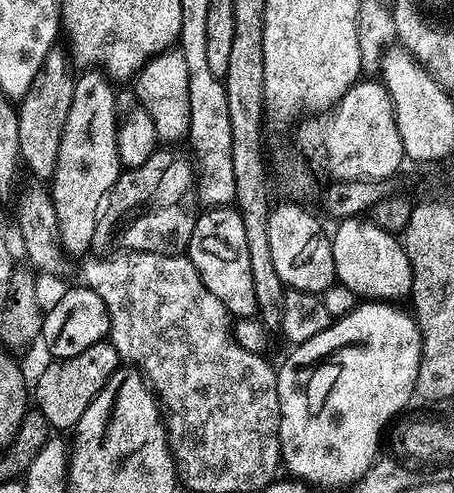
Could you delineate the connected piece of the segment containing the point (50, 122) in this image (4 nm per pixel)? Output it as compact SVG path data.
M54 48L44 58L42 68L34 76L27 92L21 95L17 107L21 161L34 175L40 177L40 180L51 179L54 164L57 163L58 144L73 100L75 86L75 77L70 72L72 68L67 53L63 49Z

